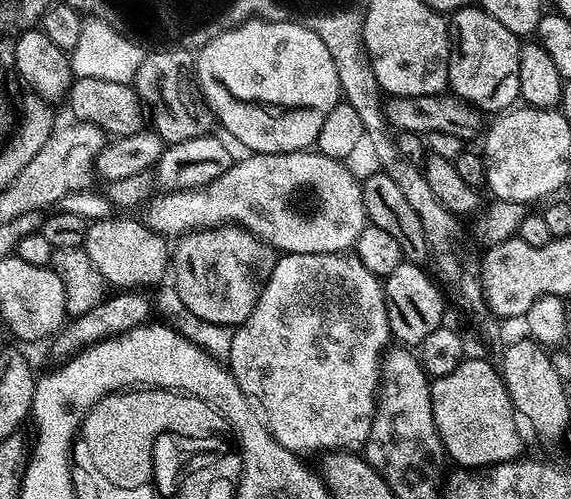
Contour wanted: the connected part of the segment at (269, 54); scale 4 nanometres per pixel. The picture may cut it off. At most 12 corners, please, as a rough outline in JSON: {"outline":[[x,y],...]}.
{"outline":[[250,20],[195,54],[246,151],[316,143],[343,95],[297,20]]}

